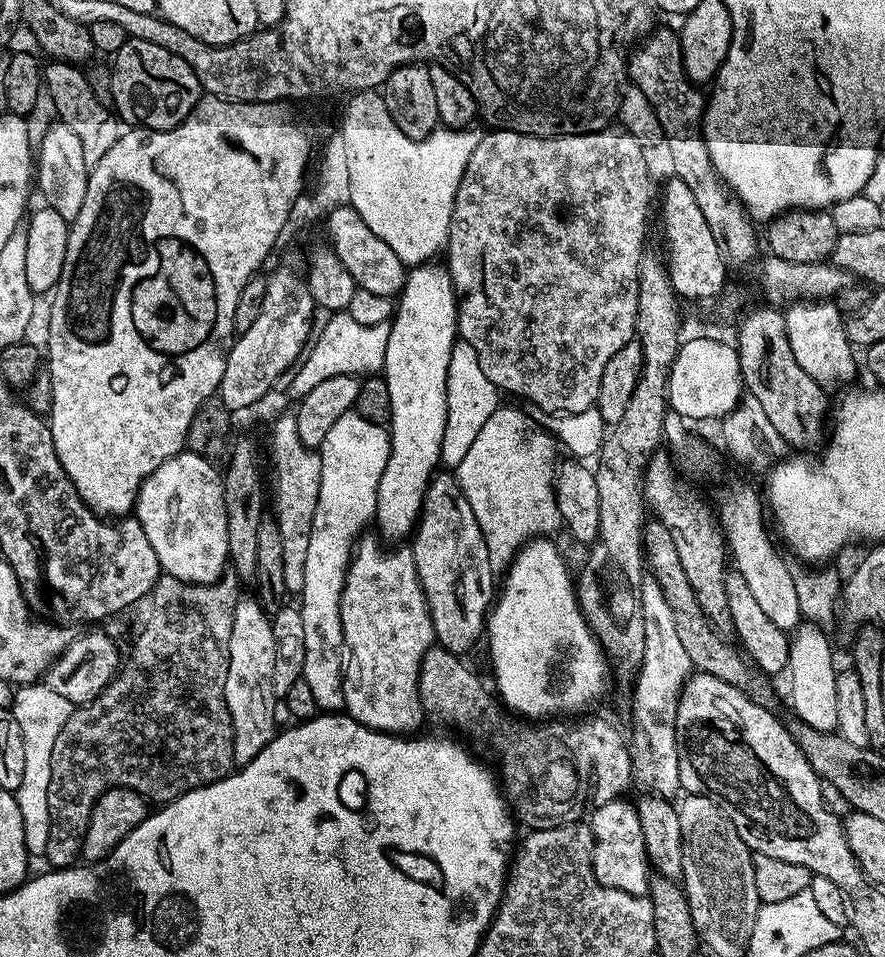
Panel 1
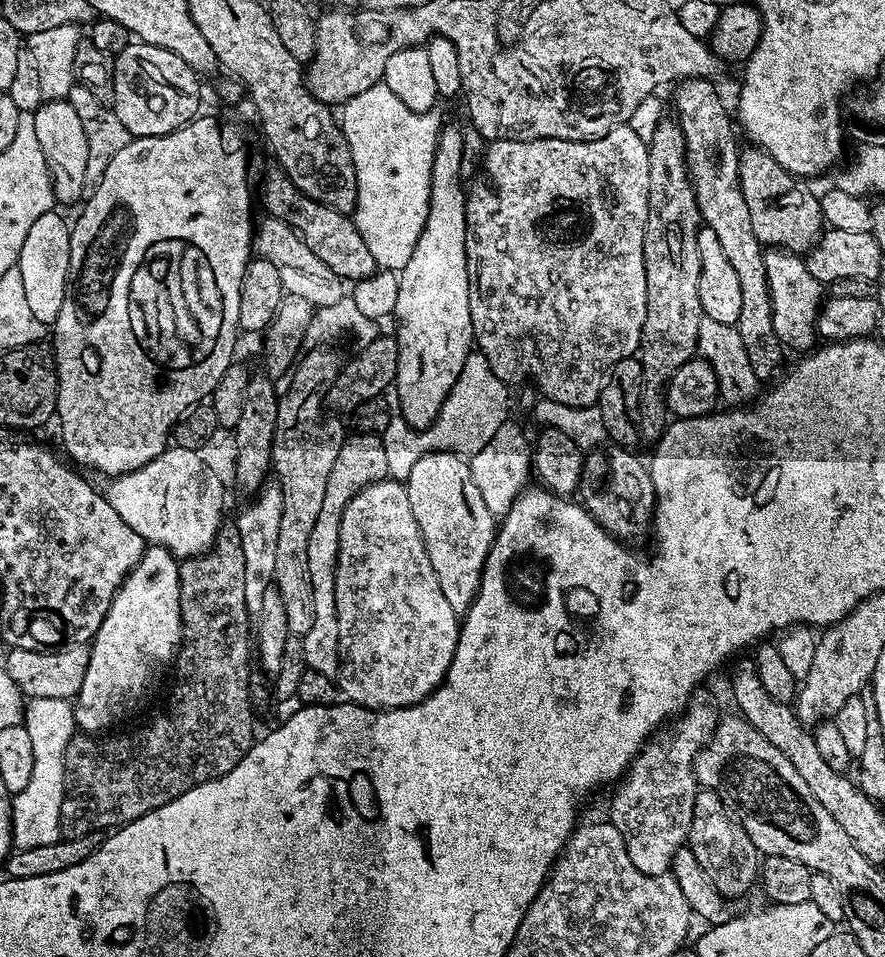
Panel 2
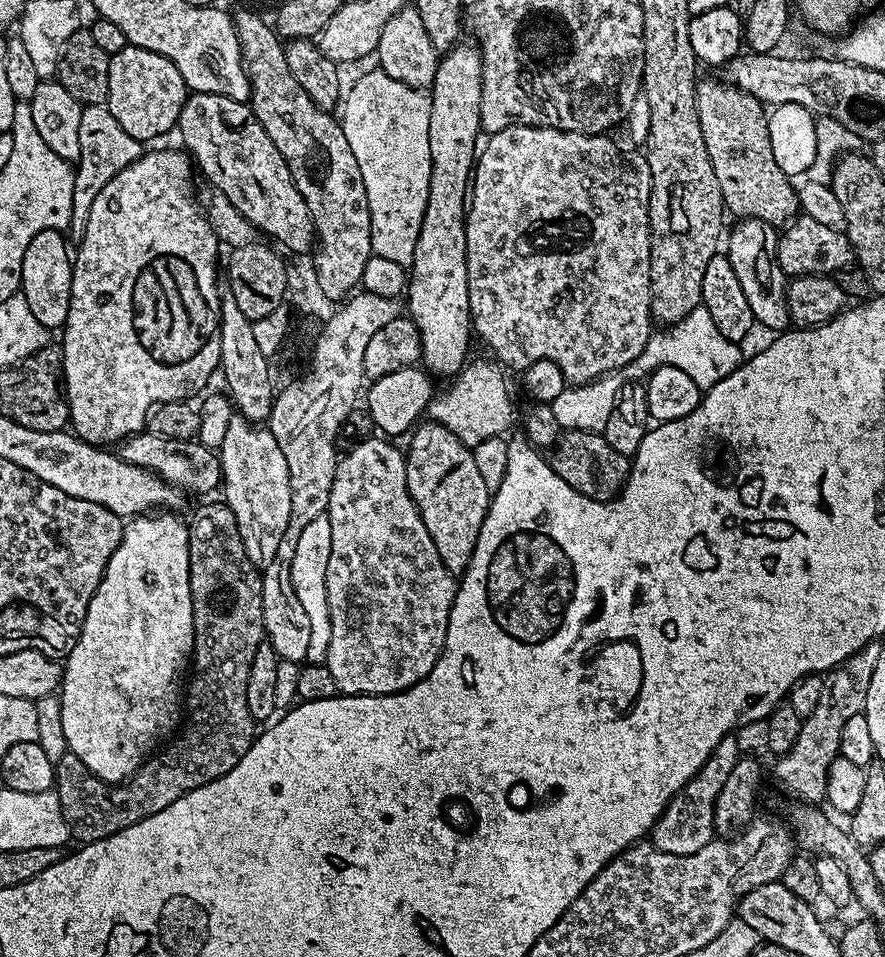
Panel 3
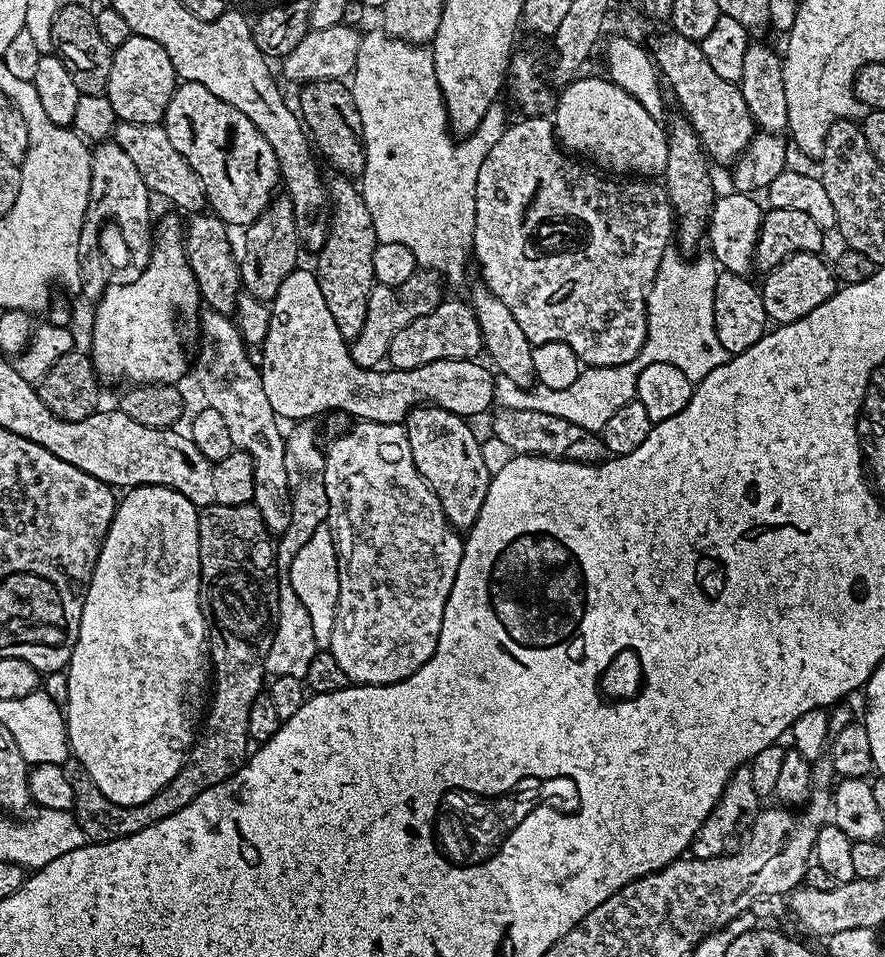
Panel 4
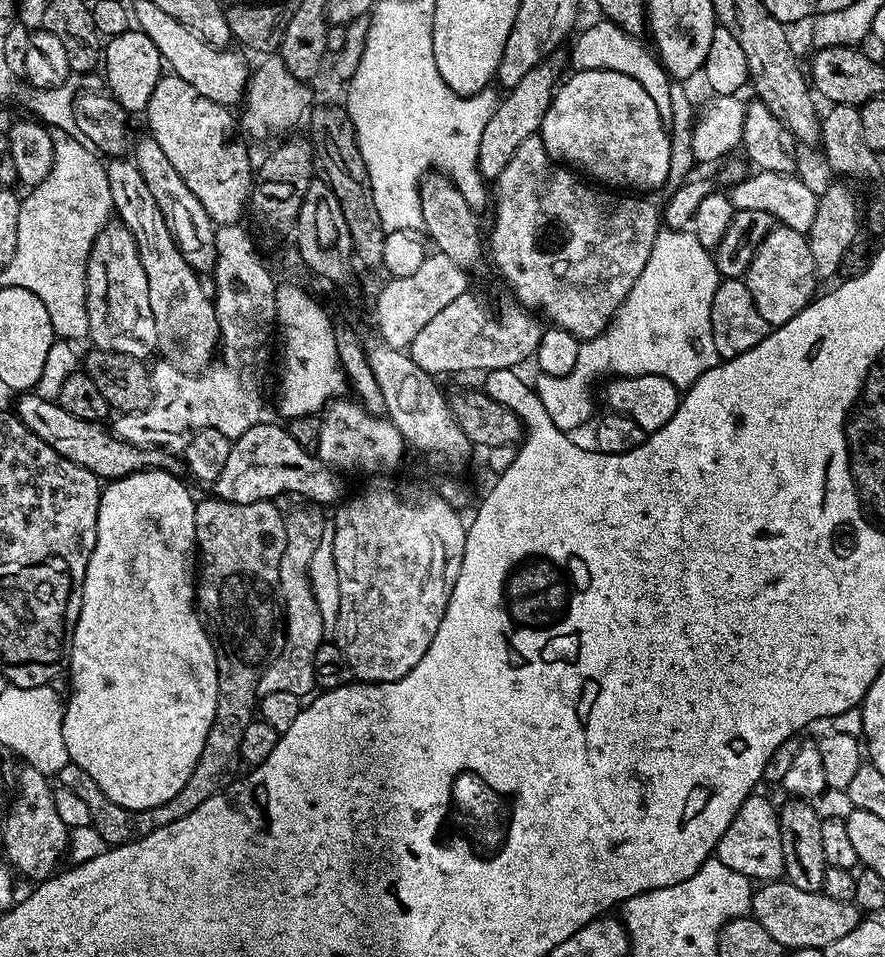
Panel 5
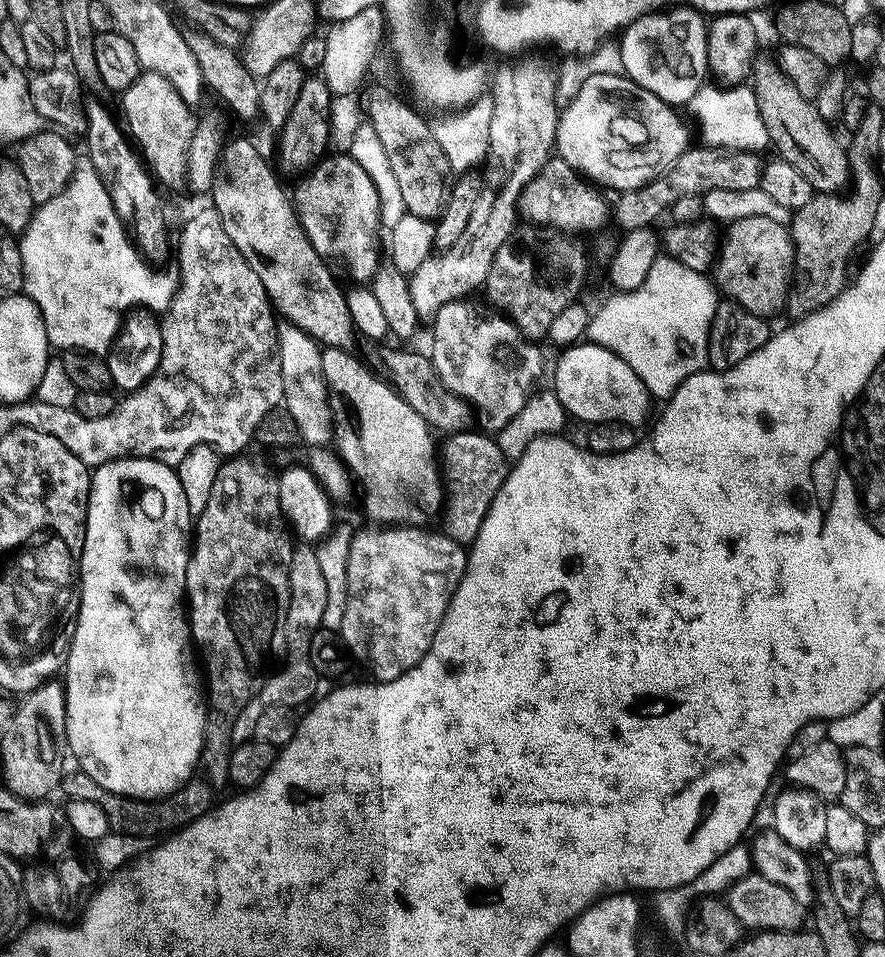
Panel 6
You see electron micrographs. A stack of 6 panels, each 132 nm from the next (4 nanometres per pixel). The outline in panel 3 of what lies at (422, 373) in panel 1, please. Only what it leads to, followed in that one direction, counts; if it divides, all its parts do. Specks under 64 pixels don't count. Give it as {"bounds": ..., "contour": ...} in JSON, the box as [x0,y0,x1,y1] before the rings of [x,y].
{"bounds":[406,44,484,378],"contour":[[[456,44],[439,57],[437,76],[430,87],[430,194],[406,289],[406,312],[418,326],[423,367],[436,378],[455,377],[469,363],[468,343],[474,340],[464,221],[478,141],[482,136],[480,111],[484,79],[479,47],[467,48],[464,44]]]}

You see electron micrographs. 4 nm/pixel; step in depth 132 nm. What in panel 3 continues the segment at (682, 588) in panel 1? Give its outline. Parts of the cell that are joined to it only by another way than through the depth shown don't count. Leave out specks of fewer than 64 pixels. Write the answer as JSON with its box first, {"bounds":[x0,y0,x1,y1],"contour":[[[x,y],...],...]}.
{"bounds":[546,428,630,500],"contour":[[[573,428],[561,431],[547,453],[546,463],[552,467],[554,474],[558,474],[558,478],[562,478],[562,482],[566,482],[566,486],[574,486],[578,494],[595,500],[607,500],[619,493],[630,471],[629,457],[618,454],[618,450],[614,450],[614,446],[610,446],[601,433]]]}

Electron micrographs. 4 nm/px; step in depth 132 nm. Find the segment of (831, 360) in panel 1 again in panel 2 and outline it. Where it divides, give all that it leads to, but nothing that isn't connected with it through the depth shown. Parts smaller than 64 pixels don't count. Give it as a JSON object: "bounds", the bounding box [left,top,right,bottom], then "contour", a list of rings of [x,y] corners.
{"bounds":[764,248,825,354],"contour":[[[768,248],[764,254],[764,261],[766,278],[770,286],[774,334],[778,334],[781,344],[789,349],[797,348],[797,353],[804,354],[815,349],[818,344],[816,314],[825,299],[825,289],[818,282],[818,278],[810,274],[803,255],[787,252],[785,248]]]}

